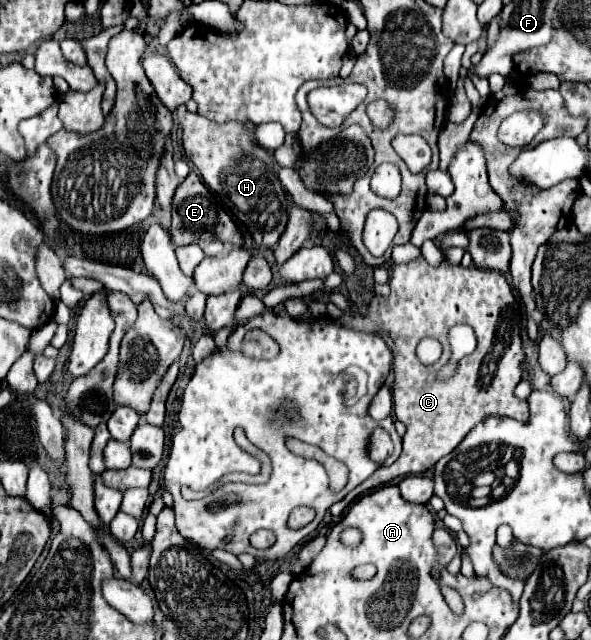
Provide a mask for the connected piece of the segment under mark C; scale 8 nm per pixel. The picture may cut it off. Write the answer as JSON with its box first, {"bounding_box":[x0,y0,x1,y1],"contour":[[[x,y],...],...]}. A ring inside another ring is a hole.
{"bounding_box":[331,257,529,517],"contour":[[[417,257],[409,263],[395,265],[389,285],[391,285],[391,295],[389,297],[373,297],[365,315],[351,317],[351,315],[345,313],[339,319],[335,319],[335,323],[343,323],[345,327],[351,327],[355,331],[369,331],[373,335],[385,331],[393,339],[393,375],[395,375],[395,379],[393,379],[391,393],[393,393],[393,413],[407,427],[407,433],[403,435],[403,453],[399,455],[399,459],[393,465],[377,469],[363,485],[355,487],[345,499],[335,503],[331,507],[333,517],[343,515],[345,507],[357,495],[361,495],[369,489],[385,485],[385,483],[389,483],[397,477],[425,473],[443,455],[451,453],[463,441],[463,437],[471,431],[471,427],[475,427],[485,417],[499,415],[499,417],[511,417],[511,419],[517,419],[517,421],[523,421],[523,423],[529,419],[527,401],[521,401],[513,395],[515,385],[521,381],[521,361],[525,357],[523,347],[521,347],[521,337],[519,337],[521,309],[519,309],[519,303],[515,307],[513,291],[511,291],[509,283],[505,281],[505,277],[499,271],[487,271],[487,269],[479,269],[479,267],[467,267],[465,269],[461,265],[451,265],[449,261],[443,261],[439,267],[431,267],[423,257]],[[457,323],[467,323],[467,325],[473,327],[475,337],[477,337],[477,349],[471,355],[465,355],[461,359],[455,377],[451,377],[445,383],[439,383],[435,379],[435,375],[447,363],[447,359],[451,357],[447,331]],[[423,337],[435,337],[443,343],[443,355],[433,365],[423,365],[415,355],[415,347]]]}

